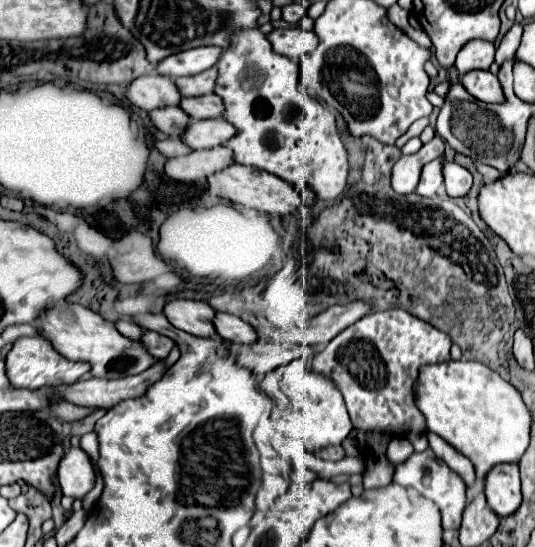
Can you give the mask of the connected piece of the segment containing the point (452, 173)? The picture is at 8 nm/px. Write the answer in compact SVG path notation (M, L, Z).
M447 162L443 166L443 176L445 176L445 188L451 198L461 198L465 196L471 186L473 186L473 176L467 168L459 166L457 162Z

